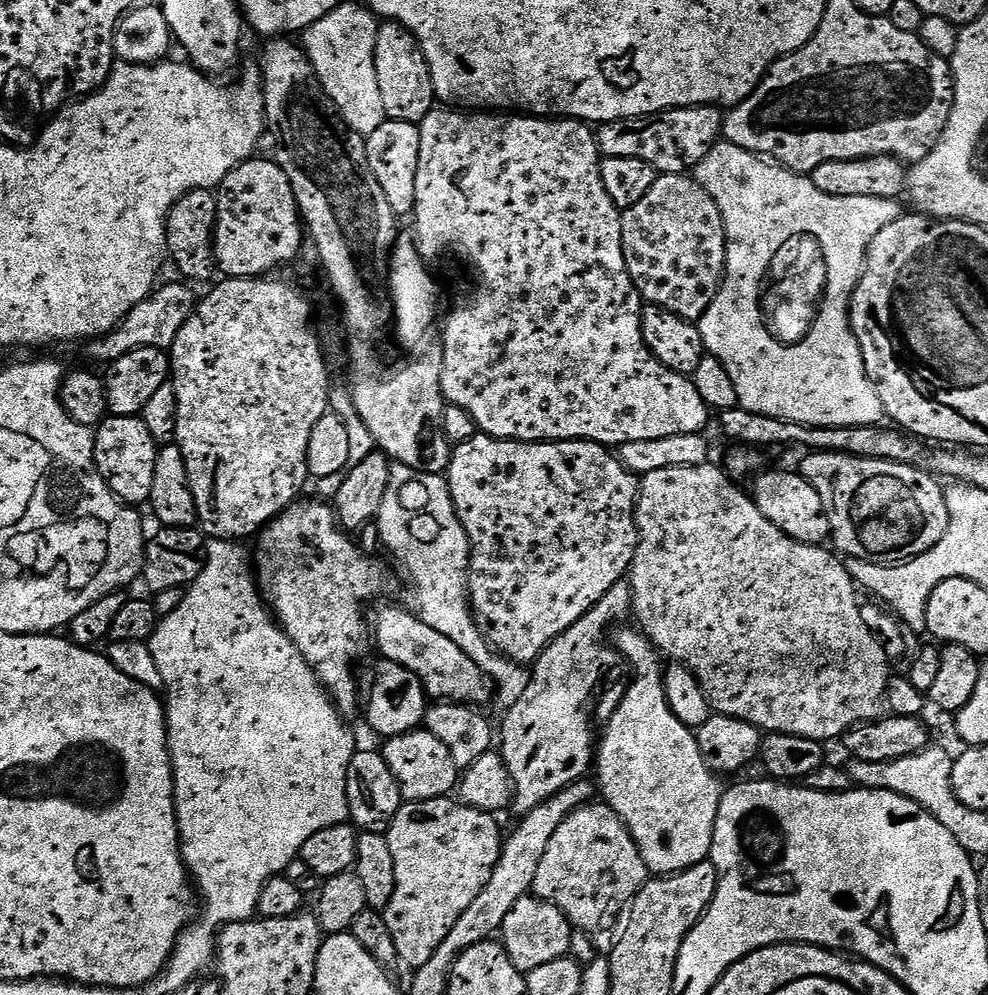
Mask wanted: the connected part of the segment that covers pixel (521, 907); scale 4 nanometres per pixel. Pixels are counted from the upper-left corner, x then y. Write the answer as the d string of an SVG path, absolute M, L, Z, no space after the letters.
M529 894L514 902L514 910L506 914L506 922L500 927L498 936L510 962L514 962L519 972L527 974L538 970L538 966L546 966L546 962L565 959L571 950L573 933L572 924L557 904Z

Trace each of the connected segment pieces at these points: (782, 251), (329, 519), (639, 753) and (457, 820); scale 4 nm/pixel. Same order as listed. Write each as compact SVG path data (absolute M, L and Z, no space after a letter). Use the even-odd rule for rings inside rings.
M717 142L712 147L704 161L696 165L694 179L712 195L714 202L718 202L728 239L724 280L714 302L710 302L706 314L698 321L698 327L704 339L705 353L718 358L718 362L726 366L726 374L734 378L739 407L779 420L813 424L815 428L857 428L880 424L885 419L884 407L876 393L876 385L869 380L864 369L862 350L852 332L850 305L852 292L864 273L864 259L868 253L867 245L862 244L862 240L860 244L860 236L869 237L899 218L902 215L901 201L824 196L807 175L792 172L727 142ZM808 240L814 240L816 246L820 246L820 240L824 240L824 252L828 254L828 304L824 304L823 314L818 314L818 330L808 336L808 344L792 348L792 352L784 352L784 348L776 348L776 344L764 336L764 330L734 330L734 304L740 298L756 292L760 272L766 274L772 264L780 266L788 262L790 254L792 260L798 262L804 256L804 246L808 246Z
M297 499L264 525L258 536L260 553L254 556L254 572L262 578L267 603L280 629L298 646L341 716L351 718L358 712L358 676L352 673L352 663L370 644L364 604L371 605L375 596L383 594L388 572L348 537L351 535L341 529L329 505L304 499Z
M620 626L615 629L616 632L616 640L614 639L614 647L617 652L620 653L621 657L626 661L627 667L630 669L632 667L632 672L636 677L631 677L630 683L627 685L624 697L622 698L622 702L619 704L619 706L616 708L616 712L606 721L606 723L603 725L604 727L604 737L599 737L598 740L598 747L595 749L594 752L594 772L596 768L596 776L594 775L595 783L598 785L598 792L600 795L600 792L602 795L603 803L607 804L609 808L612 808L616 813L618 814L618 818L622 818L622 822L628 827L630 830L630 834L634 838L634 842L637 844L637 846L640 847L640 853L642 854L642 862L646 862L646 866L648 867L649 873L655 874L656 876L673 876L676 872L681 872L682 870L686 870L690 866L694 866L698 862L702 862L703 860L709 859L711 850L712 850L712 831L714 830L714 826L716 825L716 815L718 814L718 806L720 805L720 799L724 797L724 793L726 791L725 785L720 785L721 777L717 775L717 773L712 772L708 767L706 766L706 762L702 758L702 754L698 750L698 742L696 741L693 729L689 727L689 725L684 724L681 720L678 719L678 717L675 716L675 714L672 713L672 707L668 705L668 695L666 694L666 690L664 689L664 668L662 667L662 663L660 664L660 660L662 661L661 653L657 652L655 648L652 646L652 641L648 639L647 636L644 635L643 632L637 630L635 627L632 628L624 628L625 626Z
M439 796L437 800L413 800L401 803L398 814L394 814L392 823L386 829L390 842L390 855L394 857L394 894L382 910L386 926L390 926L390 934L394 938L397 961L401 965L409 964L409 969L412 970L426 966L426 962L430 962L430 958L434 958L434 950L438 946L442 946L442 938L446 938L446 934L450 934L450 930L454 930L454 922L458 922L458 918L462 918L462 910L467 910L470 902L474 902L474 898L478 898L478 894L482 894L482 886L486 886L486 882L490 882L490 874L498 862L502 847L502 832L500 836L500 828L496 825L496 820L497 817L493 813L471 808L469 804L461 804L459 799L448 796Z

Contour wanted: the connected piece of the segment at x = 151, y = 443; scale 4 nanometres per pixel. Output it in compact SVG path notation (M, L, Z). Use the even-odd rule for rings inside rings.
M109 414L95 429L94 439L94 462L108 489L125 506L147 505L154 490L154 462L158 445L154 438L150 438L150 430L146 430L143 418Z

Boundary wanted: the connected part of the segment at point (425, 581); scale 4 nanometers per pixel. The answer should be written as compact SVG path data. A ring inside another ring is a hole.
M396 466L391 469L388 478L388 489L380 503L380 540L392 551L392 556L404 567L408 580L412 583L412 600L415 611L422 622L438 634L446 634L450 642L455 642L462 654L469 656L484 671L485 676L494 685L494 700L503 706L522 698L530 679L529 673L515 660L500 655L484 641L475 622L472 620L472 609L468 602L468 539L466 530L462 530L462 522L452 505L448 493L448 482L443 475L431 472L416 472L412 468Z

